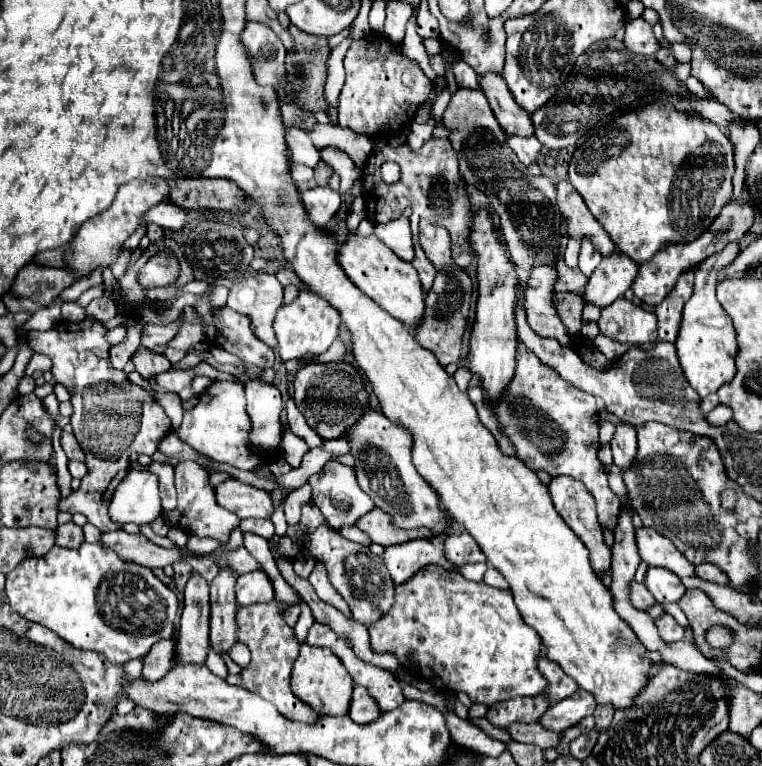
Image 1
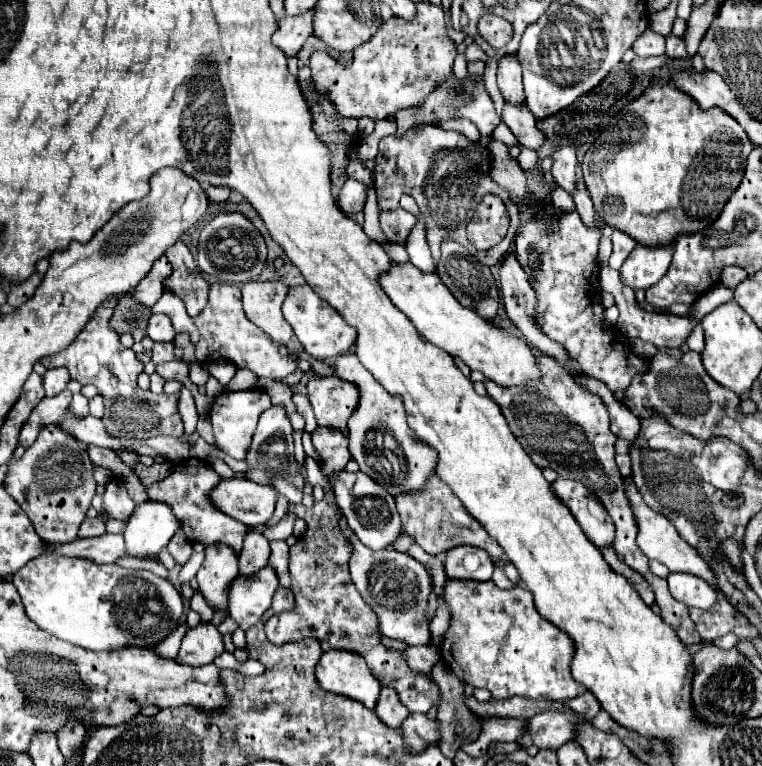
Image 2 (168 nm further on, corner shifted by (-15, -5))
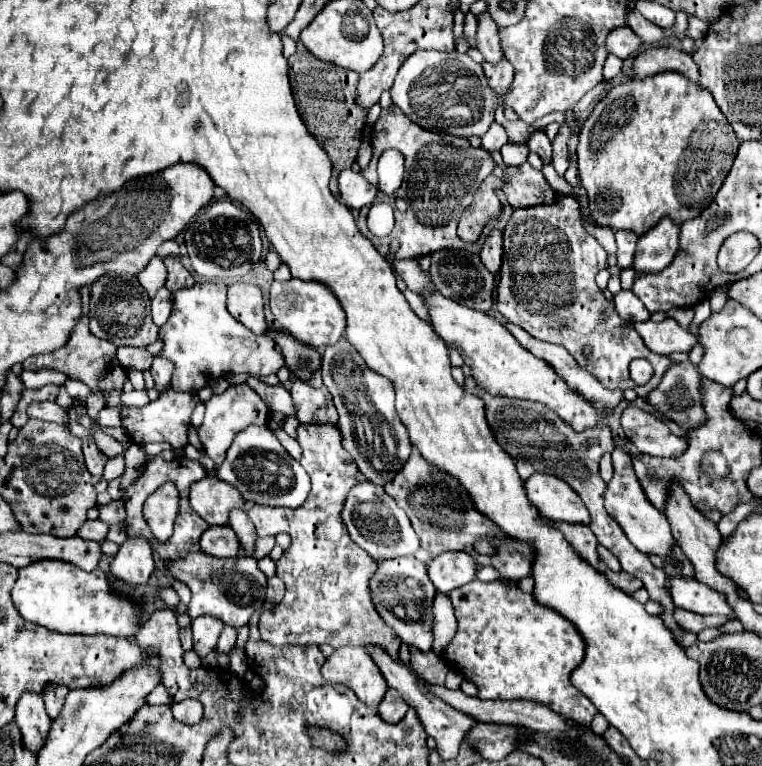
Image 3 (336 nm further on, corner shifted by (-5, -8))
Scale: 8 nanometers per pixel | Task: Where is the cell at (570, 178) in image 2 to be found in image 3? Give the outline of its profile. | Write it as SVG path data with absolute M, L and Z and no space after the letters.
M536 130L536 132L528 138L528 148L530 148L532 152L536 152L536 154L542 158L542 162L550 162L550 160L552 160L552 142L550 142L550 138L546 136L544 130Z

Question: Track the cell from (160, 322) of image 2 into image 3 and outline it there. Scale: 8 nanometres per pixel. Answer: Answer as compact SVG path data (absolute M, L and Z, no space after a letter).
M160 288L158 294L152 298L152 318L156 326L166 324L172 310L172 292L168 288Z

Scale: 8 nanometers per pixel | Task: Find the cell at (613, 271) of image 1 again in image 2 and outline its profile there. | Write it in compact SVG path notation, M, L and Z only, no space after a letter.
M636 245L624 265L620 267L620 279L630 289L650 289L664 277L672 259L672 249L644 249Z

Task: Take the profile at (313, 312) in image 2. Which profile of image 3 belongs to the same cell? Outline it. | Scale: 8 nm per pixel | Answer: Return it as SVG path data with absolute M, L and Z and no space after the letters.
M290 278L284 282L274 280L270 288L270 310L286 332L290 332L296 340L302 340L304 344L314 344L314 348L318 350L336 344L344 336L346 328L344 310L334 292L322 282L298 278Z

